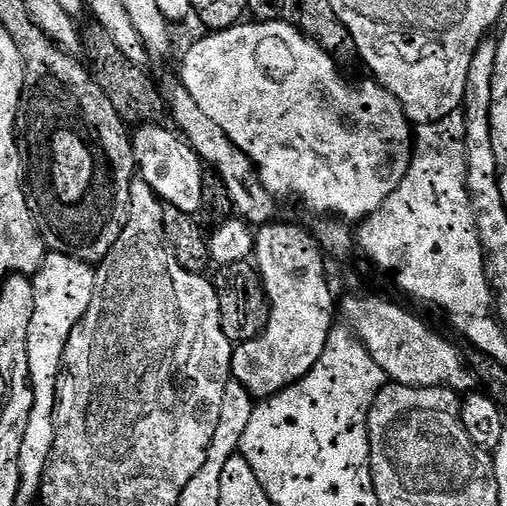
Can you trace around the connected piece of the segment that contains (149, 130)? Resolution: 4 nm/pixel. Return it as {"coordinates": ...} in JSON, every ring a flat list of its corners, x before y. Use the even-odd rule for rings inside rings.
{"coordinates":[[145,123,143,125,137,126,135,128,134,134,132,135,132,152,136,154,136,169,139,175,139,178,146,181,146,185,150,185,150,189,154,189,154,193,160,199,160,202,173,207,174,209,180,209,182,213,186,213,190,216,196,217,199,216,200,206,204,203,204,171,206,172,205,164,202,162,199,155,196,154,196,150,188,144,188,140,181,137,175,130,160,127,164,125,157,125,156,123]]}

